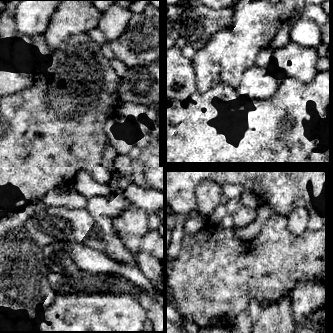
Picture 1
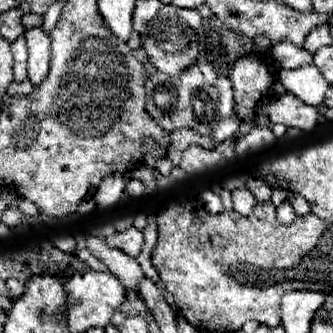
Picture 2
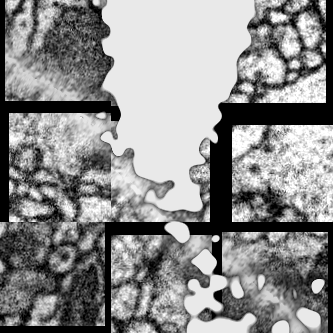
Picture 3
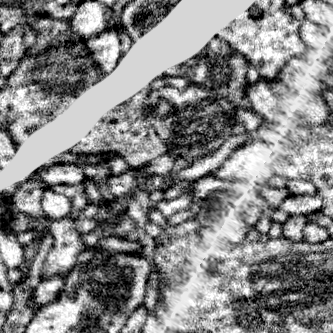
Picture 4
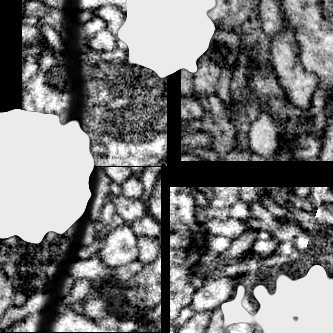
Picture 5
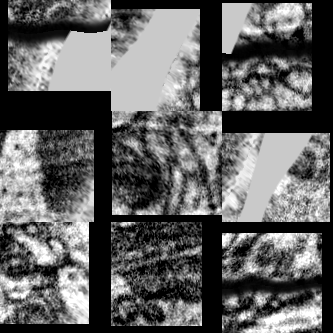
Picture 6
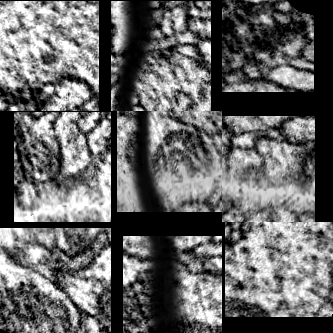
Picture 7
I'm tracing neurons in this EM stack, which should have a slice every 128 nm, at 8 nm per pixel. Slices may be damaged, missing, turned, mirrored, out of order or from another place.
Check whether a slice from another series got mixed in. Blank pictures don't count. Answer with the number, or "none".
7

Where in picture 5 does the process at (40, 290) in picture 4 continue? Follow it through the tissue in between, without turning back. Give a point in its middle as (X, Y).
(194, 329)

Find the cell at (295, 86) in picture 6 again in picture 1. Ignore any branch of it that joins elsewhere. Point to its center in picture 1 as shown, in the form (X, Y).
(298, 222)

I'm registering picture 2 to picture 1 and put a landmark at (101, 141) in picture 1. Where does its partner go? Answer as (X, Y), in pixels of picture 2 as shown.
(128, 153)

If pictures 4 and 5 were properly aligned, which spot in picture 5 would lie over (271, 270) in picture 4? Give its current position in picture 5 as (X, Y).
(92, 81)

